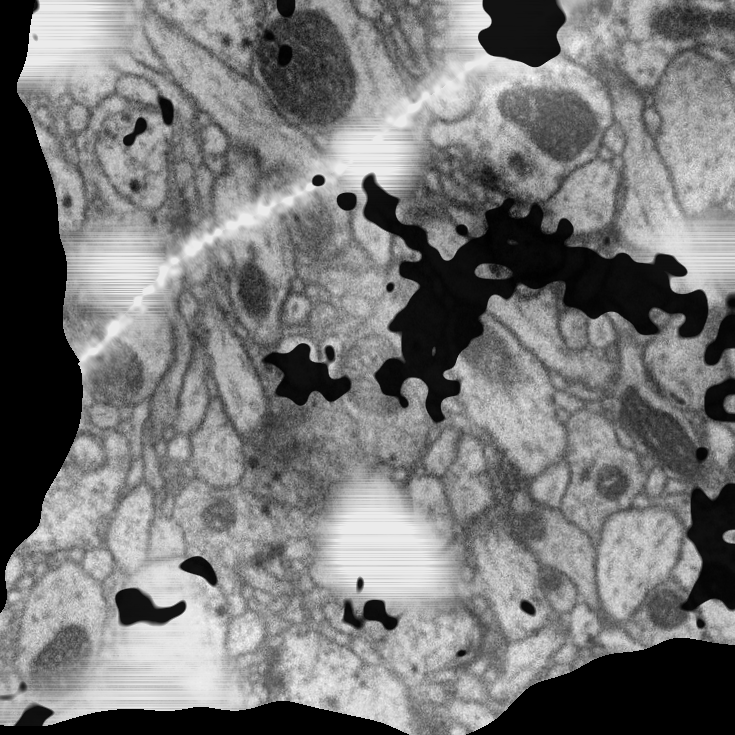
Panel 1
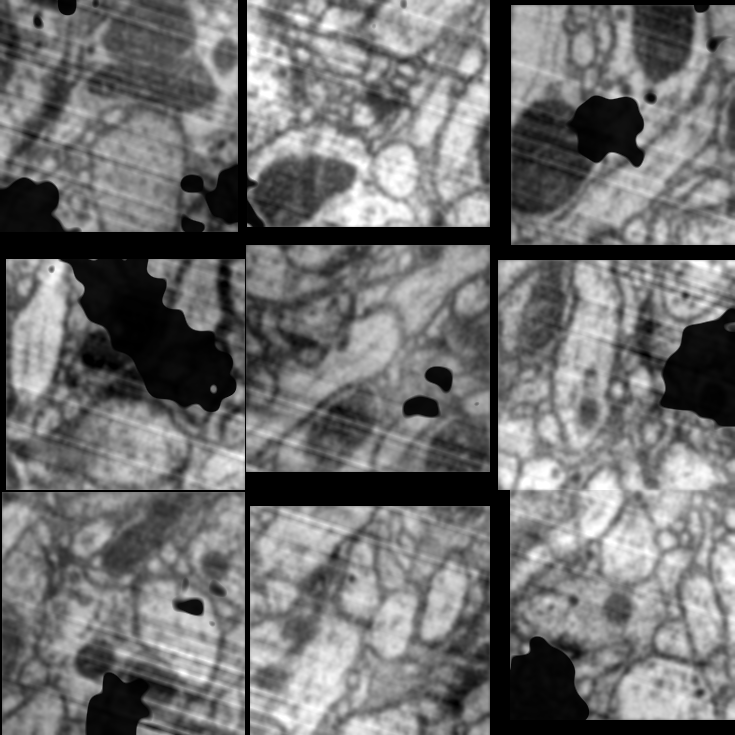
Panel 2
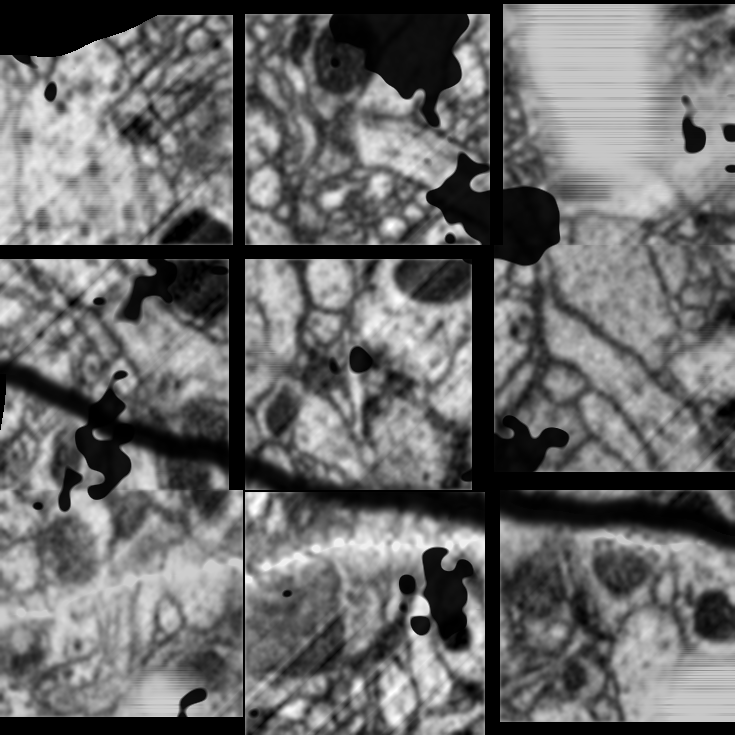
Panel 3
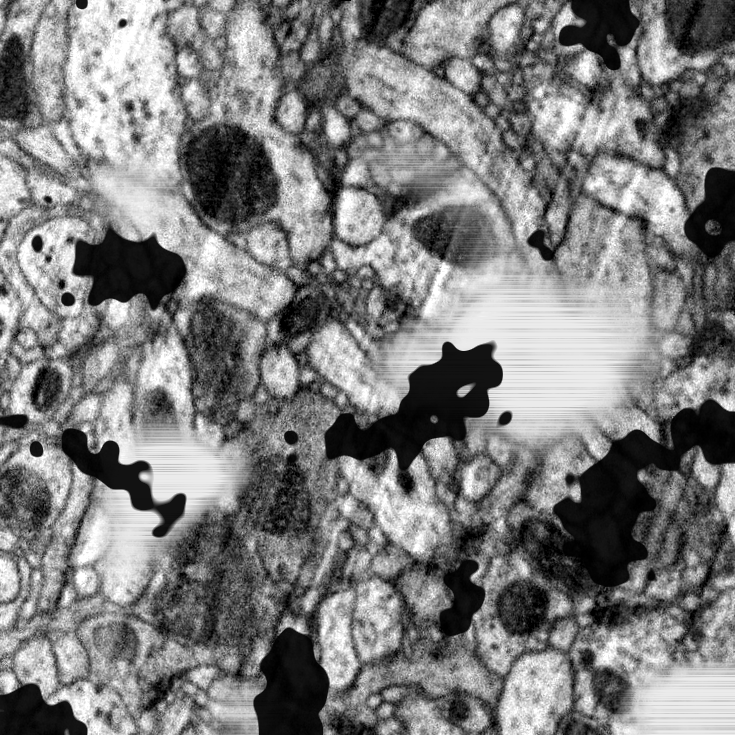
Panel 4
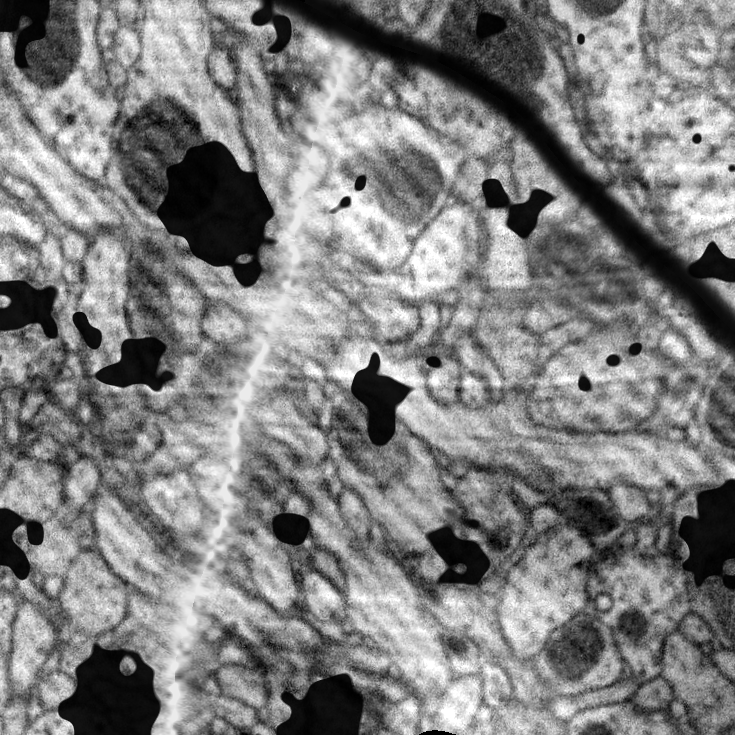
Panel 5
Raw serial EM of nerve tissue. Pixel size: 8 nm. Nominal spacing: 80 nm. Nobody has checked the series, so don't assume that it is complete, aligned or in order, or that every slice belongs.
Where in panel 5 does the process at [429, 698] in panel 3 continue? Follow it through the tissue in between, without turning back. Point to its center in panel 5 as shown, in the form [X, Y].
[321, 598]

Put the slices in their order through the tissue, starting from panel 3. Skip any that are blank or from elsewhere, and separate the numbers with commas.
3, 4, 1, 2, 5

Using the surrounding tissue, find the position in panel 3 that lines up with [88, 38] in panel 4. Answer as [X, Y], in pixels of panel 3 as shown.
[44, 147]

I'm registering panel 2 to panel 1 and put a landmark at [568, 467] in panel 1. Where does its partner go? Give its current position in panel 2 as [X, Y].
[263, 565]

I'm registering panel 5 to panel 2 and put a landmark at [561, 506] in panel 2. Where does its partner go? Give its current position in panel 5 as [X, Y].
[160, 543]

